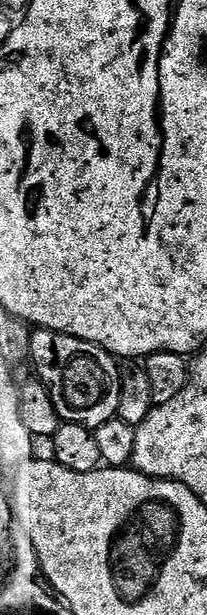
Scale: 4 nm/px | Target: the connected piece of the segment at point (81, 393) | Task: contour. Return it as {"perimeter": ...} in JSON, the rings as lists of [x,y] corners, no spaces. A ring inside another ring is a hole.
{"perimeter":[[[38,328],[30,338],[30,354],[32,367],[37,367],[36,379],[49,391],[58,409],[69,411],[68,419],[74,424],[82,424],[85,428],[98,428],[103,422],[114,419],[119,410],[119,390],[121,389],[122,369],[117,368],[118,361],[107,350],[95,346],[91,342],[83,342],[79,338],[71,338],[67,334],[52,332],[46,328]]]}

